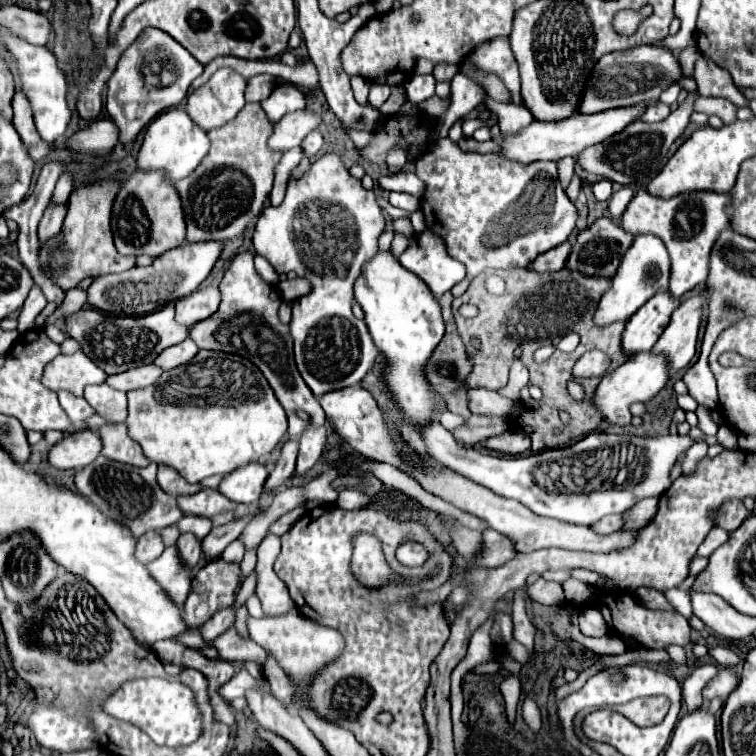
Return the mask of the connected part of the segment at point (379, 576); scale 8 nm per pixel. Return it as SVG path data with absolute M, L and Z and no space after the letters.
M369 533L353 535L353 561L351 573L365 589L381 589L385 585L419 585L425 579L433 579L439 575L439 567L433 567L425 577L403 577L395 573L381 551L381 541Z

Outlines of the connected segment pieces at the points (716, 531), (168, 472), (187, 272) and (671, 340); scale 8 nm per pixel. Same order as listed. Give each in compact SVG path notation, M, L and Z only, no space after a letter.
M713 527L709 533L707 533L707 537L703 539L703 543L699 545L699 551L697 551L697 555L701 555L701 557L709 557L709 553L713 553L713 549L717 549L725 539L727 539L727 531L725 529L719 529L719 527Z
M159 467L157 471L157 483L161 485L161 489L167 493L167 495L173 495L173 497L181 497L181 495L193 495L197 491L201 491L201 485L191 485L187 483L177 471L169 469L169 467Z
M199 241L175 247L159 257L149 267L135 267L135 275L101 275L95 277L89 293L89 305L117 315L145 315L169 301L177 301L193 293L211 273L223 251L223 241Z
M707 293L683 301L671 313L669 325L655 343L653 353L665 355L665 359L669 361L669 377L673 377L677 371L687 367L689 361L693 359L697 347L701 311L707 305L707 301L709 301Z

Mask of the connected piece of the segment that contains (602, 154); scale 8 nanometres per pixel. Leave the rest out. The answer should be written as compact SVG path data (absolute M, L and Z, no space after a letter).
M691 91L687 95L687 99L661 123L643 123L643 121L635 121L633 125L629 125L627 129L623 129L621 133L609 137L603 143L591 145L589 149L585 149L577 161L581 163L581 167L591 173L591 175L599 175L605 177L613 183L619 185L645 185L651 177L655 177L661 159L667 155L671 143L685 131L689 117L693 113L693 101L699 97L697 91Z

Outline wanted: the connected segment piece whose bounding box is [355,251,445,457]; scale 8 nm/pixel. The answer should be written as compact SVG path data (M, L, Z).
M379 251L363 265L363 271L355 281L355 299L365 311L365 323L377 349L389 361L387 385L403 413L403 419L397 421L397 427L401 429L401 435L409 447L421 457L427 457L427 449L417 433L417 427L427 425L433 415L439 415L435 411L433 389L423 373L427 357L439 345L445 331L437 299L433 293L429 293L425 281L419 281L417 275L405 269L391 251Z

